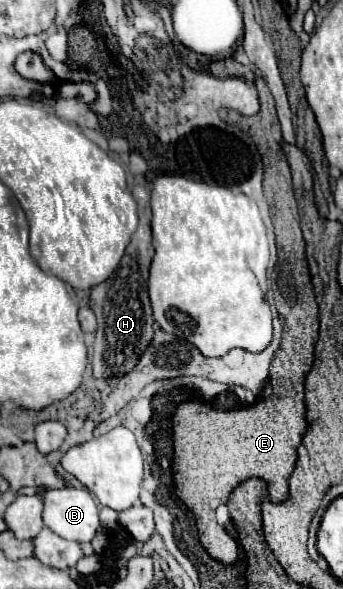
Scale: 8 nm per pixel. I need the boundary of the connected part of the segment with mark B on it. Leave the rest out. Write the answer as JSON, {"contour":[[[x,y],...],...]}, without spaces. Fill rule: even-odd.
{"contour":[[[49,489],[43,501],[43,523],[59,537],[85,543],[99,531],[99,509],[87,489]]]}

